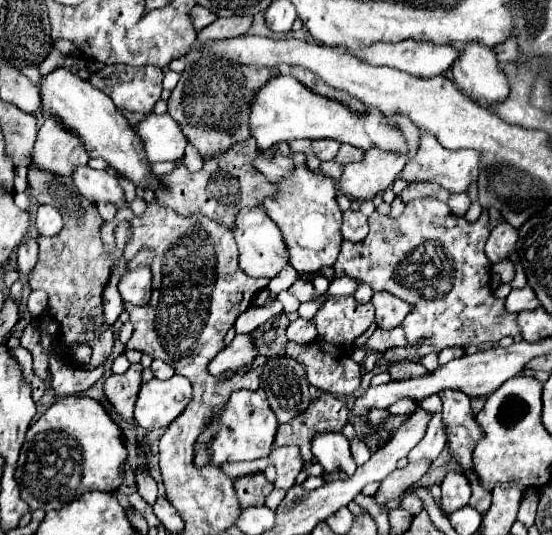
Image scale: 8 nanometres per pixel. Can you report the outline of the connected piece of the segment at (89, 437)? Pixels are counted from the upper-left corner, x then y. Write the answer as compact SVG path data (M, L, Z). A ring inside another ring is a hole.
M61 397L25 433L25 443L17 465L21 497L31 511L55 511L85 491L117 491L123 483L127 449L121 427L111 419L97 399Z

